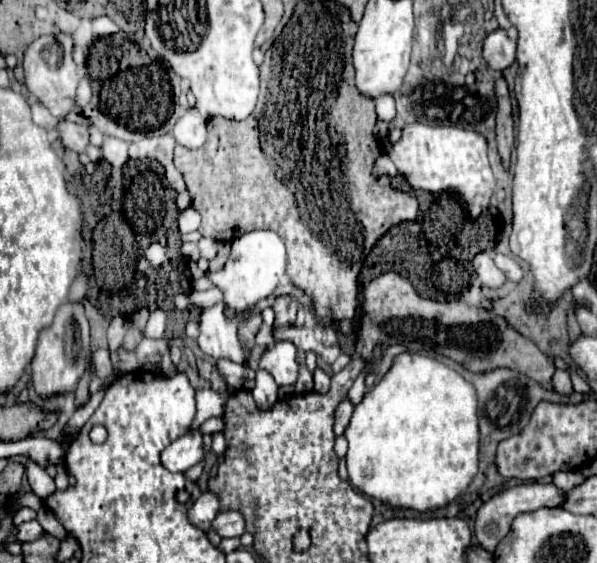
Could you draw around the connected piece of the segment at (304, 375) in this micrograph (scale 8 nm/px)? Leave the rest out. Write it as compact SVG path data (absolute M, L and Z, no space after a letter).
M297 349L297 363L299 363L299 379L295 383L295 393L309 393L313 391L313 375L305 367L305 355L301 349Z

